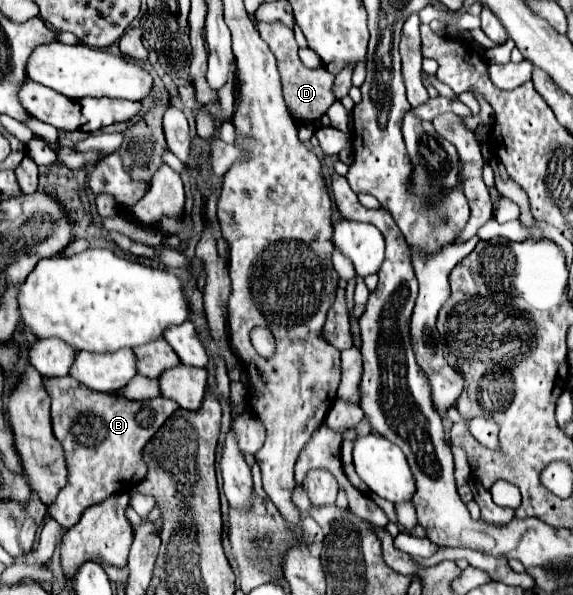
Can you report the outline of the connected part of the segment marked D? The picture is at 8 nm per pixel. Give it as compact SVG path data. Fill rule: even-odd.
M259 22L257 30L277 58L277 68L281 70L283 98L285 98L285 104L289 108L289 114L297 122L305 122L305 124L317 122L329 110L329 106L335 102L335 96L333 96L335 76L329 74L325 68L309 70L303 66L303 62L299 60L299 54L297 54L297 42L293 38L293 30L289 30L285 24L281 24L281 22Z

